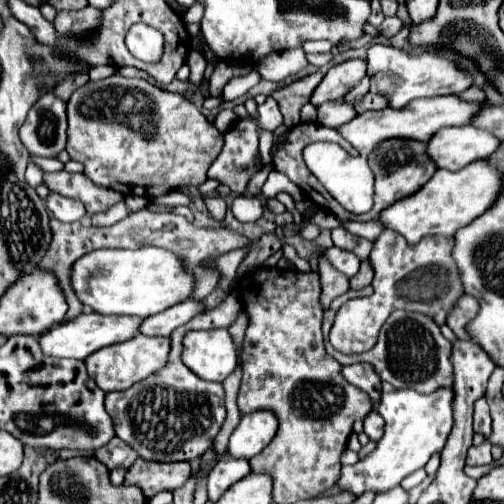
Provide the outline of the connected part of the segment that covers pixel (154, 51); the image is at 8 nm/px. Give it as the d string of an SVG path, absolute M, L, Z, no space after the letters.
M135 24L129 32L127 32L127 40L125 40L129 52L145 62L153 62L161 58L163 52L163 38L155 28L149 28L145 24Z

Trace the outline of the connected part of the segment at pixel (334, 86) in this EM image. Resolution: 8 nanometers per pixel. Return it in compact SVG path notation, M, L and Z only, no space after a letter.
M359 58L333 66L325 74L321 84L315 88L309 102L317 108L327 100L337 100L337 98L345 96L355 84L359 84L359 80L365 76L365 70L367 70L365 60L359 60Z

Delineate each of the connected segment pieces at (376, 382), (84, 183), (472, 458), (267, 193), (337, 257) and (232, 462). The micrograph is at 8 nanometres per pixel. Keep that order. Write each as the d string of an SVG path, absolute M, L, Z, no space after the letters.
M357 362L357 364L343 366L343 376L345 376L347 382L351 382L357 388L361 388L363 392L367 392L369 398L371 398L373 410L377 410L377 406L381 402L381 378L375 372L373 364Z
M61 170L61 172L53 172L53 174L45 174L43 184L55 194L63 194L67 198L81 200L85 204L89 216L93 216L97 212L105 212L113 204L123 200L123 194L119 194L111 188L101 188L101 186L93 184L85 174L69 174L69 172Z
M485 440L481 446L471 446L467 452L467 466L483 466L483 464L491 464L491 444Z
M271 170L268 179L261 189L261 195L264 198L273 198L280 192L287 192L292 197L301 193L301 190L290 179L277 170Z
M329 248L327 252L327 258L331 260L331 264L339 270L339 272L343 272L345 276L355 276L357 274L357 270L359 270L359 258L353 254L353 252L349 252L349 250L341 250L341 248Z
M227 458L219 460L209 478L207 478L207 490L209 490L209 502L217 502L227 488L231 488L237 480L247 476L251 472L249 460L245 458Z

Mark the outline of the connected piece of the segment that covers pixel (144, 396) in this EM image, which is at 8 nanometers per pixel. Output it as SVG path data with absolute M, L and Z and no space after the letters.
M191 326L185 328L177 328L177 332L173 332L171 336L171 348L173 352L169 354L169 362L165 368L161 368L161 372L155 372L153 376L141 380L141 384L133 384L133 388L125 390L125 392L107 392L105 394L105 410L109 412L109 416L113 418L115 424L115 434L129 444L135 452L139 452L141 458L145 460L155 460L155 462L179 462L179 460L193 460L193 458L201 458L213 444L213 438L219 434L223 422L225 422L225 390L223 384L219 382L207 382L197 378L181 360L181 352L183 352L183 336Z

